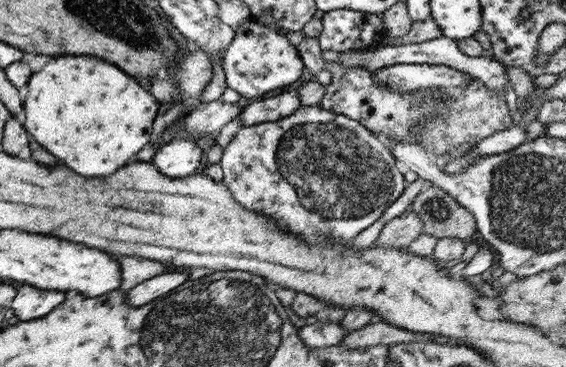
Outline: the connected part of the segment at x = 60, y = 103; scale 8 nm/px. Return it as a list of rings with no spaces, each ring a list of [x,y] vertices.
[[[53,58],[39,71],[30,73],[26,85],[27,95],[22,103],[25,116],[22,127],[25,132],[49,154],[53,154],[63,166],[71,168],[81,176],[107,176],[109,172],[115,172],[119,166],[127,164],[127,160],[149,142],[152,122],[160,103],[153,100],[153,97],[125,72],[99,58]]]

